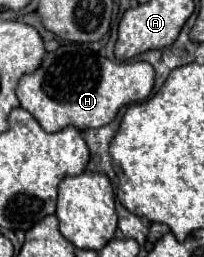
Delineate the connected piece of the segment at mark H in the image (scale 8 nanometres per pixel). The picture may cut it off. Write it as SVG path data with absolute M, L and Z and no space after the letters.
M63 43L57 51L43 57L35 73L19 79L17 97L47 133L65 127L91 129L111 123L123 105L143 101L151 95L155 69L145 61L109 61L107 57L91 51L87 45Z

